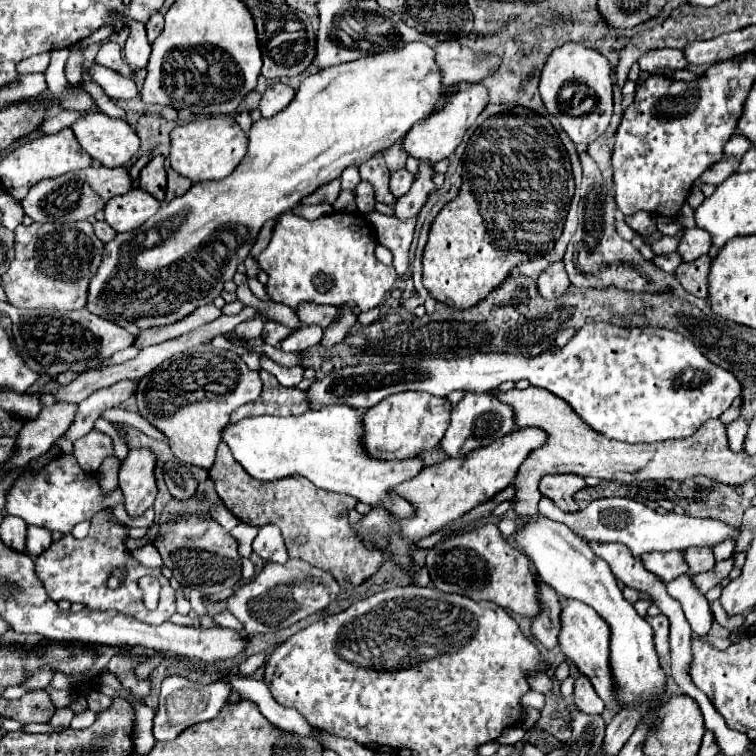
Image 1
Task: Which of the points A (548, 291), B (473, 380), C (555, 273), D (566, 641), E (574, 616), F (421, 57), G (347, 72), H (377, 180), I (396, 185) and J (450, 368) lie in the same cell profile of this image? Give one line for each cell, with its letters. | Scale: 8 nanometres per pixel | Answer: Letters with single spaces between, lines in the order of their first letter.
A C
B J
D E
F G
H
I

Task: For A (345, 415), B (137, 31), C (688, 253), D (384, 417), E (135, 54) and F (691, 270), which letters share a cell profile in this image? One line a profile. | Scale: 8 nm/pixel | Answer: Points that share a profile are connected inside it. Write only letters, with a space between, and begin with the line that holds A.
A
B E
C
D
F

